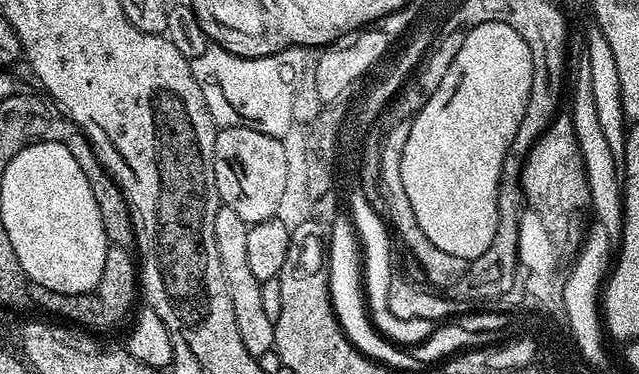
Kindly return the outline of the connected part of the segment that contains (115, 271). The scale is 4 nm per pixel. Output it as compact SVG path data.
M108 243L105 270L101 274L101 282L92 292L66 296L60 292L49 292L38 289L33 296L34 303L40 304L47 312L56 312L56 317L70 322L84 330L99 330L95 328L115 328L127 316L131 303L137 300L137 260L134 255L127 253L123 244Z

